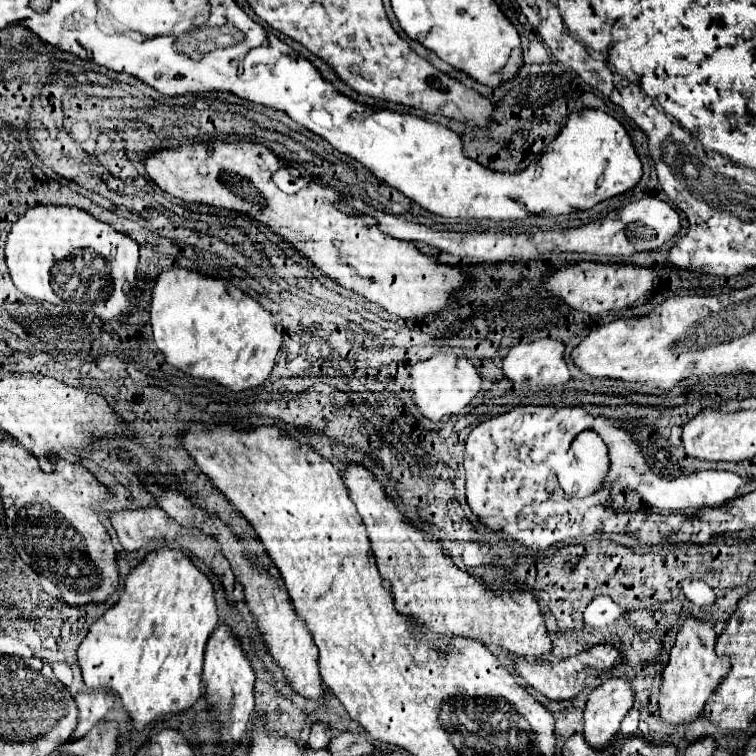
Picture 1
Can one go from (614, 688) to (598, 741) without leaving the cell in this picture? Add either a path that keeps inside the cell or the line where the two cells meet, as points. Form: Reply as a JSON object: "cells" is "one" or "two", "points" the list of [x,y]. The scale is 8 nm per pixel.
{"cells":"one","points":[[621,691],[601,740]]}

